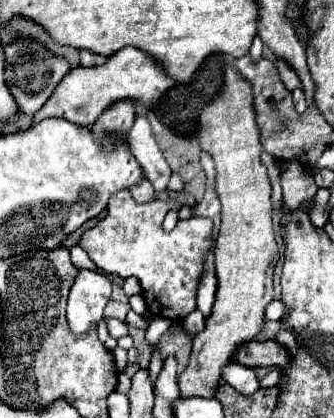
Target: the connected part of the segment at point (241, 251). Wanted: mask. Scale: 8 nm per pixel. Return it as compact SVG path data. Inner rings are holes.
M232 67L224 69L224 89L208 103L198 119L198 143L212 153L216 165L216 191L222 203L222 225L216 243L218 291L206 329L194 335L190 363L178 377L182 397L212 397L220 371L232 361L238 345L252 341L264 323L264 307L272 301L272 275L278 245L272 231L270 179L260 163L260 133L252 111L252 89Z

